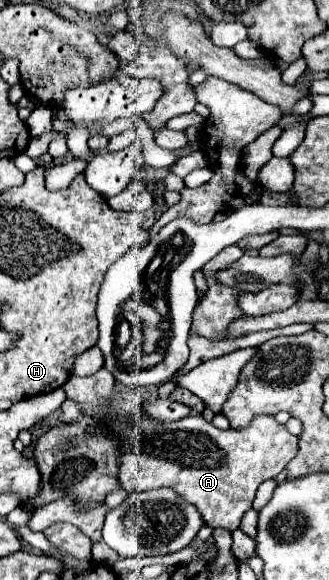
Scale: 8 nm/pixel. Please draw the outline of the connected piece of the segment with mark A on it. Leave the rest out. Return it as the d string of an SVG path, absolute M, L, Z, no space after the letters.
M137 414L135 422L133 420L107 420L107 424L113 426L115 434L119 434L119 440L123 444L119 482L123 488L127 488L129 494L171 488L185 502L197 506L207 526L225 528L229 532L239 528L243 514L253 504L257 486L263 480L275 478L289 464L289 460L293 460L297 454L297 436L289 434L285 426L275 422L273 416L253 418L251 426L243 430L233 430L233 428L219 430L211 422L205 422L203 416L187 416L181 422L159 426L155 422L147 422L143 414Z

